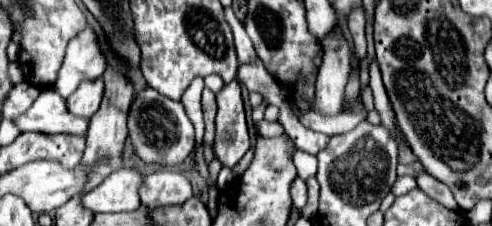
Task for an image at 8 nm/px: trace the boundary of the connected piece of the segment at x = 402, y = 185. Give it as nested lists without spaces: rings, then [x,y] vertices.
[[[404,175],[404,177],[398,177],[398,179],[396,179],[396,183],[392,185],[392,193],[394,193],[394,197],[400,197],[400,195],[410,193],[410,191],[416,189],[416,187],[418,187],[418,185],[416,185],[416,179],[410,177],[410,175]]]

